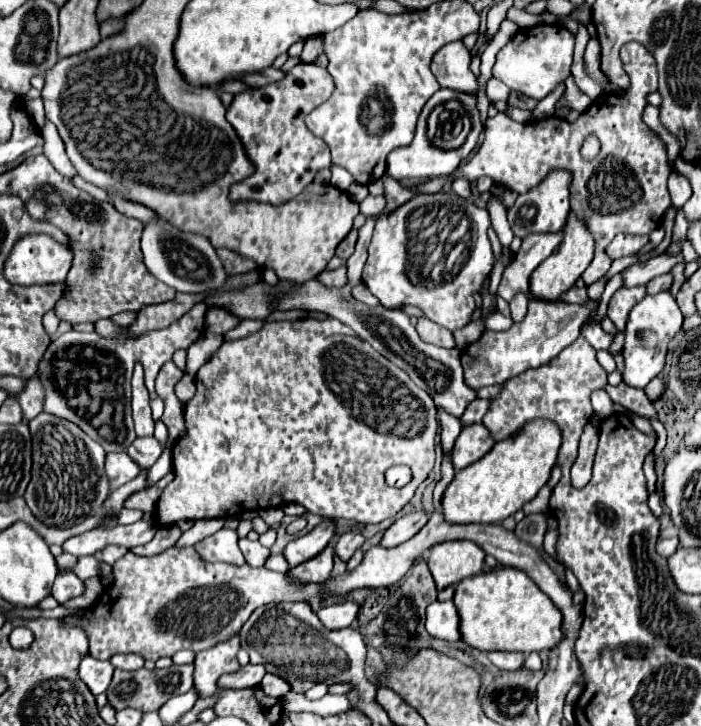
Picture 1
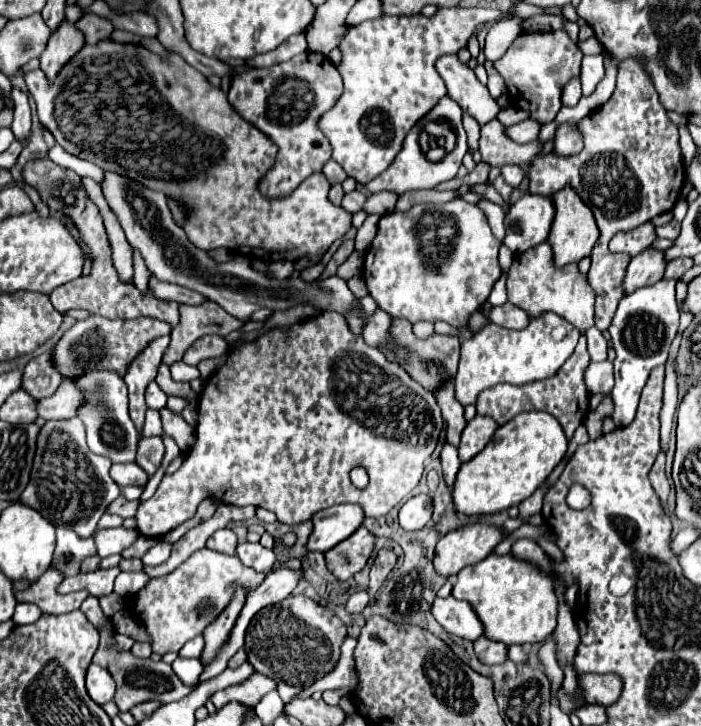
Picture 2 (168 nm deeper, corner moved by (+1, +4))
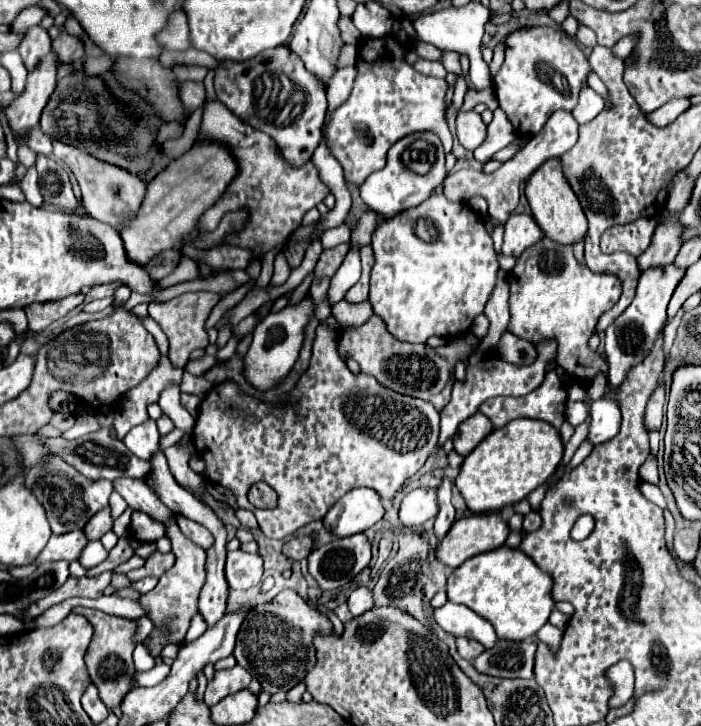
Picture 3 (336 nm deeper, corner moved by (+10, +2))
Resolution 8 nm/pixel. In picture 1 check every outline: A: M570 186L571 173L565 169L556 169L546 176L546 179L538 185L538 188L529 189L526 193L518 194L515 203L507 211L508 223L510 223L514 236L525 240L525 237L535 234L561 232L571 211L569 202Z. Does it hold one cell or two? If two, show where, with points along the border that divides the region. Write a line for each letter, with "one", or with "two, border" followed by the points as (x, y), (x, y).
A: one

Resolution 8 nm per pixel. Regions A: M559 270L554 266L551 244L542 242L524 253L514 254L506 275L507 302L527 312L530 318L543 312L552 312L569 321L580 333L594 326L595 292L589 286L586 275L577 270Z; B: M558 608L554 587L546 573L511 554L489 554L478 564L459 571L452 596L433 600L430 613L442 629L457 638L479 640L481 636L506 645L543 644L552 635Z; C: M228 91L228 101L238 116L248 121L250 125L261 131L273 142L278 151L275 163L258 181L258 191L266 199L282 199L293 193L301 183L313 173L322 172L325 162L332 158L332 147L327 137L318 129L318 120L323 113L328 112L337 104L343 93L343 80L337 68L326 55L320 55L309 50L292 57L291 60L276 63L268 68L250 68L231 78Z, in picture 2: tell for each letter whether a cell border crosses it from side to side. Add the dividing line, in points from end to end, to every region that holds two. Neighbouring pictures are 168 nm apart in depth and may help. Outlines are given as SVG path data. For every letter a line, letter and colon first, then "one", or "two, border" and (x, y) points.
A: one
B: two, border (452, 596), (457, 599), (463, 599), (472, 608), (481, 623), (483, 635)
C: one

